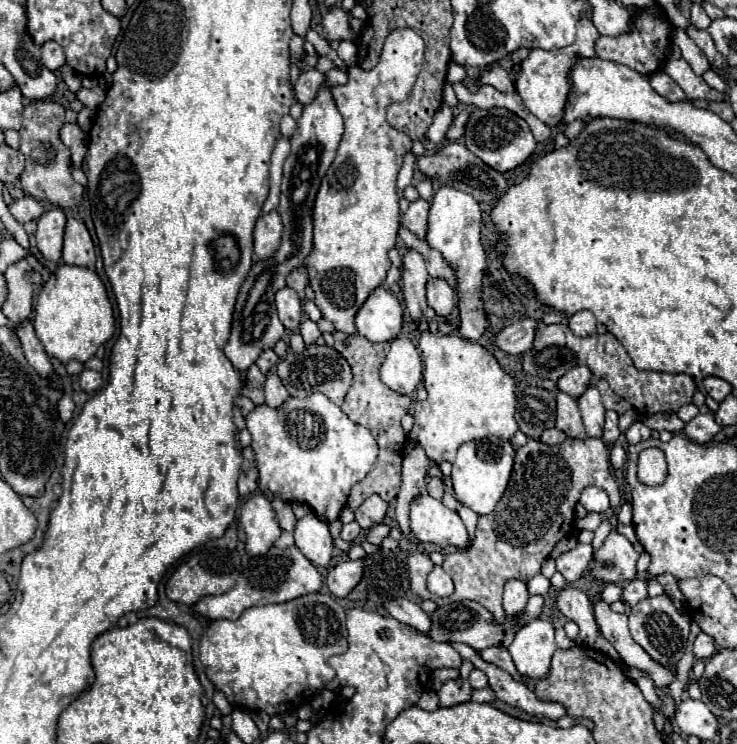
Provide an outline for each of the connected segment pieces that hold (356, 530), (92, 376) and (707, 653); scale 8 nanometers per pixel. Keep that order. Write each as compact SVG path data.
M352 521L352 523L346 523L344 527L342 527L342 531L340 531L340 537L344 539L344 541L356 541L358 539L358 535L360 535L360 525L356 523L356 521Z
M84 369L78 377L78 383L80 383L80 389L86 391L86 393L94 393L100 389L102 385L102 375L98 371L90 371L90 369Z
M700 633L694 641L694 655L700 659L710 659L714 655L714 639L706 633Z

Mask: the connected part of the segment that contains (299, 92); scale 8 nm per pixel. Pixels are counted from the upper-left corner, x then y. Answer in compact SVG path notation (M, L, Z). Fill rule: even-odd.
M308 69L308 71L302 71L300 73L300 79L296 81L294 85L294 91L296 91L296 99L302 103L302 105L308 105L314 97L316 97L316 91L318 87L322 85L324 81L324 75L316 69Z

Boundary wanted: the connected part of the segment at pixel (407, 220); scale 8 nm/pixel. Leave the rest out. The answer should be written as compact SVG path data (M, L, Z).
M416 199L402 215L402 225L412 233L416 233L420 239L424 239L428 231L428 211L430 211L430 203L426 199Z

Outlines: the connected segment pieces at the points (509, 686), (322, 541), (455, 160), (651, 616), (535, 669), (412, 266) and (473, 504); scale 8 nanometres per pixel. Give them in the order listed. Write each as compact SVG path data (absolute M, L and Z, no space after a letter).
M454 643L454 649L462 655L462 659L470 659L474 663L476 669L482 669L488 675L490 687L496 691L496 697L506 701L512 707L518 707L538 719L550 719L550 721L558 721L560 717L566 715L566 707L562 703L552 703L552 701L544 701L538 699L534 695L534 691L530 691L524 683L514 681L506 671L498 669L496 665L484 663L478 657L478 651L474 651L472 647L464 645L464 643Z
M314 513L296 521L296 547L318 567L328 567L332 557L332 537L328 523L316 519Z
M452 141L452 143L446 143L436 155L432 157L418 157L418 167L420 171L426 175L426 177L440 177L444 185L452 185L468 195L472 195L478 203L496 203L504 191L508 189L506 185L506 179L500 171L494 171L492 167L488 167L486 163L482 163L476 155L472 155L462 143L458 141Z
M666 595L654 597L654 599L642 599L638 605L632 607L628 615L628 625L632 639L644 647L644 651L660 665L664 667L676 667L676 663L686 653L686 643L690 635L690 617L686 613L680 613L672 601Z
M534 619L522 627L508 645L516 669L522 677L542 679L550 671L550 661L556 651L554 627L546 619Z
M408 249L406 255L402 257L402 295L406 301L406 307L410 311L410 317L418 321L424 311L428 309L426 305L426 283L430 275L426 271L426 261L416 249Z
M486 437L462 443L452 467L452 485L456 499L462 505L476 511L478 515L492 513L510 481L512 463L514 463L514 447L510 441L502 441L500 437Z

